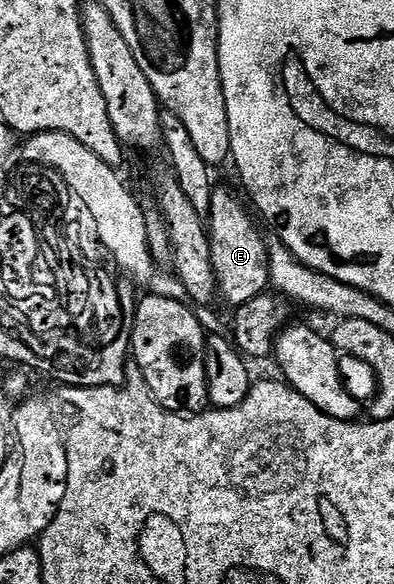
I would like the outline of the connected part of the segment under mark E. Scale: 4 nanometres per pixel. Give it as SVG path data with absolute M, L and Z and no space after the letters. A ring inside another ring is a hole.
M215 186L208 216L212 265L218 282L218 295L226 298L234 309L267 294L271 286L270 251L266 248L266 239L261 229L254 224L255 216L248 210L247 204L243 203L228 188Z

